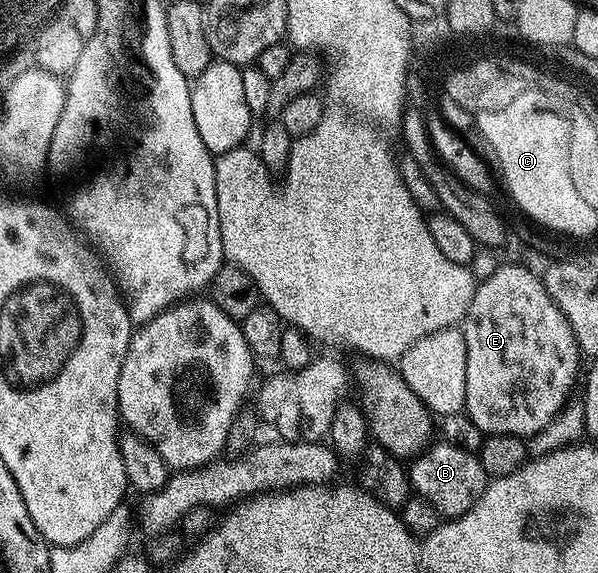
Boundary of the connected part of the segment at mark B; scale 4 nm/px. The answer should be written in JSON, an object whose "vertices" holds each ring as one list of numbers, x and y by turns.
{"vertices":[[438,440,426,447,426,451,413,459,408,466,413,493,422,498,439,516,446,520,458,518,480,500,486,490,488,479,477,454,470,454,464,448]]}

